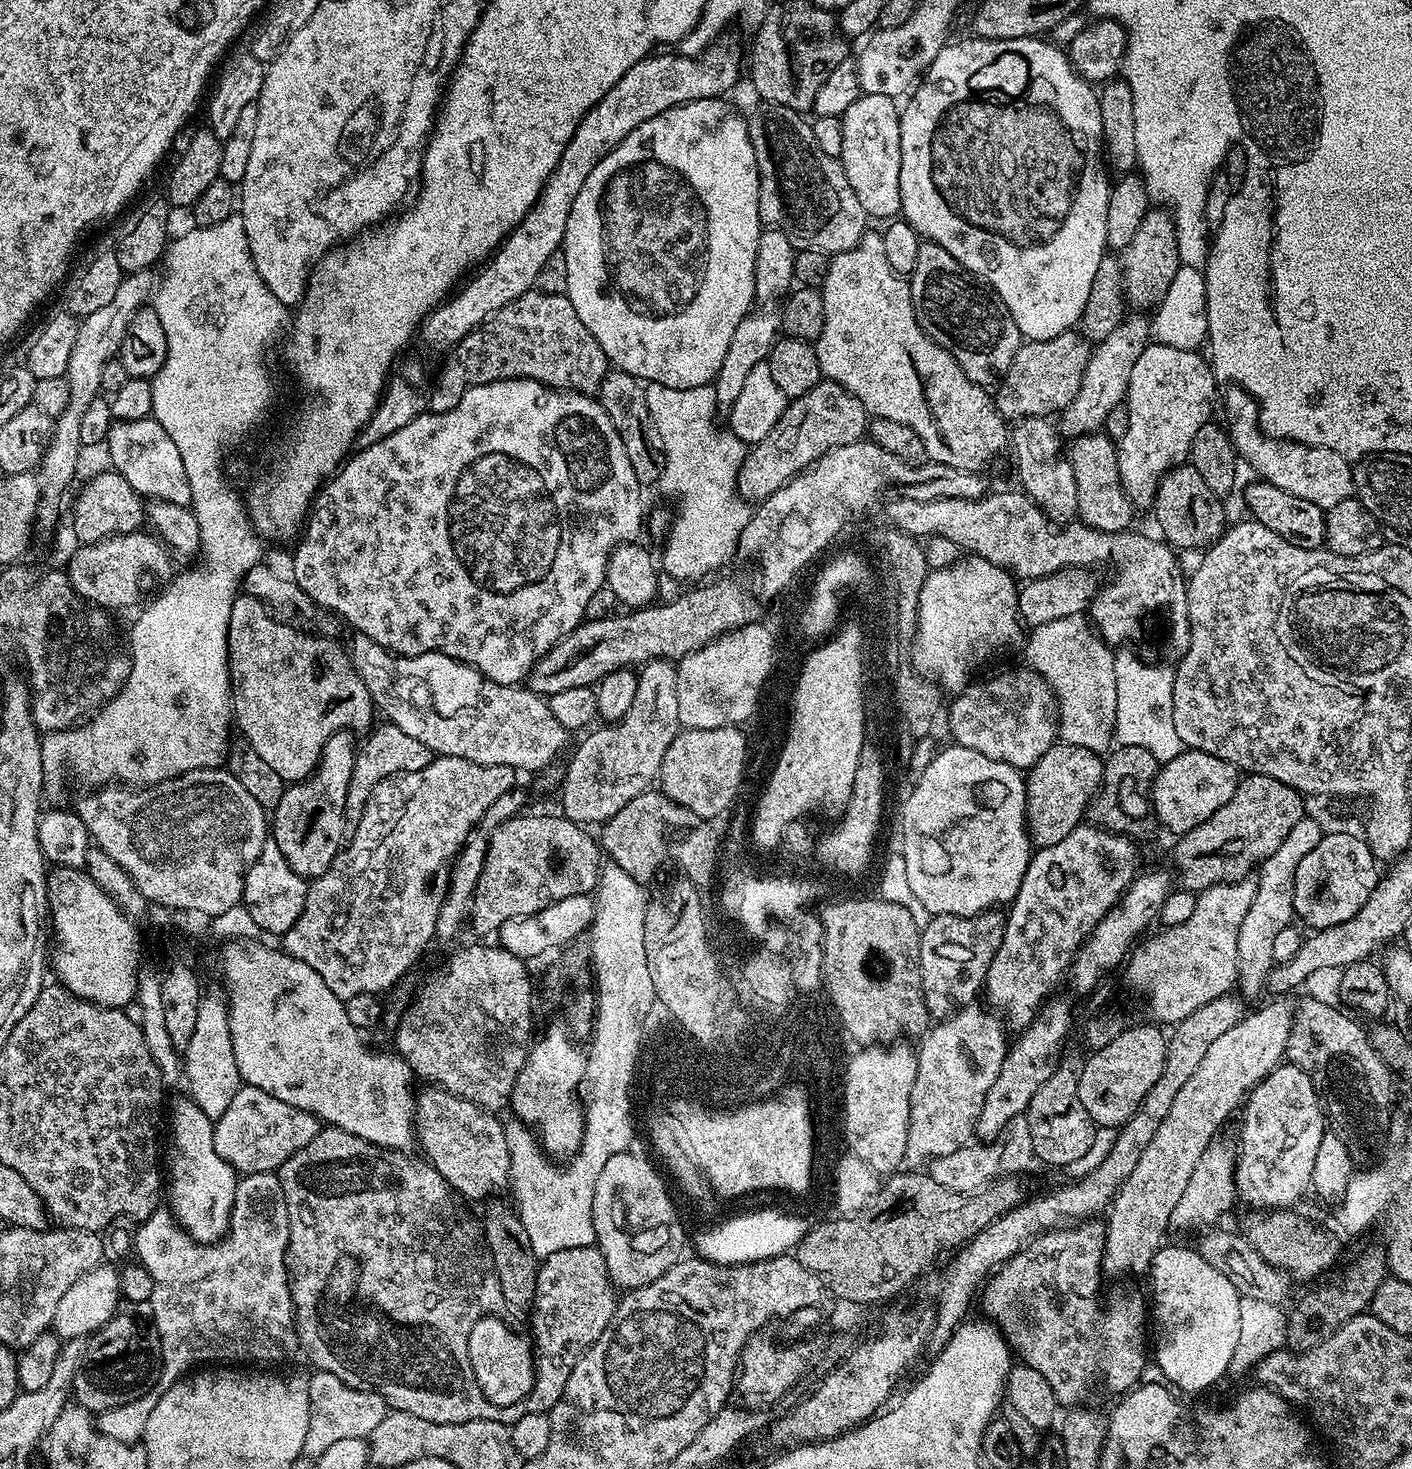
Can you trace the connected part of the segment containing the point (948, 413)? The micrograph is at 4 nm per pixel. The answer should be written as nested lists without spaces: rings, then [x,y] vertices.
[[[865,231],[860,238],[859,244],[845,252],[837,252],[829,259],[825,280],[819,289],[819,293],[822,298],[822,306],[824,307],[824,325],[822,326],[822,334],[814,342],[814,347],[818,354],[820,375],[825,380],[832,380],[836,384],[840,384],[850,395],[858,398],[858,402],[863,406],[869,417],[891,418],[894,422],[902,422],[902,426],[910,426],[910,430],[914,430],[914,434],[918,434],[918,438],[922,438],[922,446],[926,446],[926,454],[931,463],[945,464],[951,468],[957,468],[960,471],[968,471],[973,474],[979,473],[983,464],[990,463],[1003,448],[1007,449],[1009,447],[1010,428],[996,408],[993,393],[985,385],[970,382],[970,378],[966,378],[962,366],[958,366],[958,362],[954,362],[952,355],[946,350],[942,350],[942,346],[935,344],[924,333],[922,326],[918,326],[916,315],[914,314],[914,306],[912,305],[912,289],[909,281],[900,277],[894,270],[890,270],[890,262],[886,259],[879,231]]]

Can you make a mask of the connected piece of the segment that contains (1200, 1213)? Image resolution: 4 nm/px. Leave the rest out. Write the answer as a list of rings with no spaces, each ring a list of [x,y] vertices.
[[[1223,1136],[1216,1137],[1206,1146],[1190,1176],[1190,1182],[1186,1184],[1182,1197],[1178,1200],[1174,1213],[1171,1214],[1169,1227],[1173,1231],[1210,1228],[1220,1222],[1219,1219],[1231,1208],[1233,1202],[1236,1202],[1238,1193],[1235,1176],[1238,1156],[1237,1145],[1233,1141],[1231,1143],[1224,1139]]]

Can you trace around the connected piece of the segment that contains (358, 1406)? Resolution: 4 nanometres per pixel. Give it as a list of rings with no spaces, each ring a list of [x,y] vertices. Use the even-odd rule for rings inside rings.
[[[319,1370],[307,1377],[308,1397],[310,1398],[310,1426],[306,1430],[308,1448],[324,1448],[334,1446],[334,1442],[342,1438],[367,1438],[382,1422],[382,1418],[390,1411],[384,1399],[373,1392],[363,1392],[357,1388],[346,1386],[334,1374],[326,1374]]]

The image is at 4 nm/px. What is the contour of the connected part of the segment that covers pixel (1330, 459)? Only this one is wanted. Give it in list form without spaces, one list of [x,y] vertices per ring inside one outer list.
[[[1228,386],[1222,392],[1224,412],[1228,415],[1226,431],[1232,438],[1239,459],[1244,460],[1257,473],[1259,479],[1267,484],[1278,486],[1278,490],[1286,490],[1298,498],[1306,498],[1306,502],[1314,502],[1314,506],[1325,510],[1338,506],[1338,502],[1353,499],[1356,487],[1352,477],[1353,465],[1343,452],[1335,452],[1329,448],[1311,448],[1308,444],[1298,444],[1294,440],[1285,440],[1269,436],[1260,422],[1260,405],[1245,388]]]

